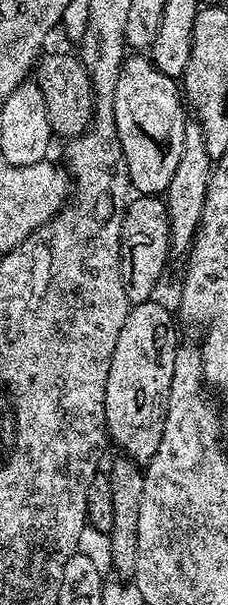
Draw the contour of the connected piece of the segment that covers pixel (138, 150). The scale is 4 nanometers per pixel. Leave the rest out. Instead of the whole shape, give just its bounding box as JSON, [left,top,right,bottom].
[113,54,187,196]

